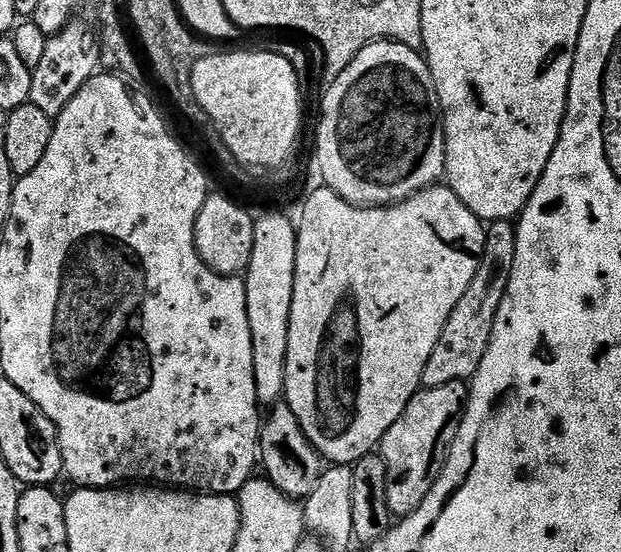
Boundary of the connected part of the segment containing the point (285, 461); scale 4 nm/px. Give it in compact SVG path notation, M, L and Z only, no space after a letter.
M285 403L270 406L268 415L259 430L259 461L264 469L266 480L271 481L287 497L306 498L317 483L325 465L313 443L301 431L301 423L297 423L297 415Z

